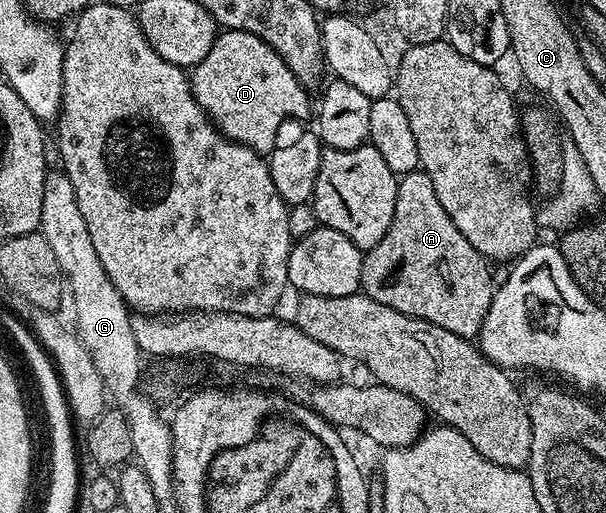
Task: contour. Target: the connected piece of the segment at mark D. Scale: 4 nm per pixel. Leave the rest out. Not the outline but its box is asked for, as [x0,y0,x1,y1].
[189,30,312,154]

